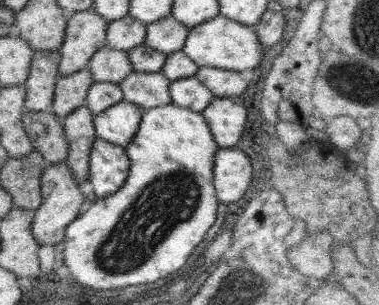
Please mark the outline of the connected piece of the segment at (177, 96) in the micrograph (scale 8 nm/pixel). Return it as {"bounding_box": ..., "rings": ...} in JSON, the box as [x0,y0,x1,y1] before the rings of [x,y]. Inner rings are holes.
{"bounding_box":[170,76,214,113],"rings":[[[194,76],[171,81],[170,98],[176,106],[201,113],[210,104],[214,94]]]}

